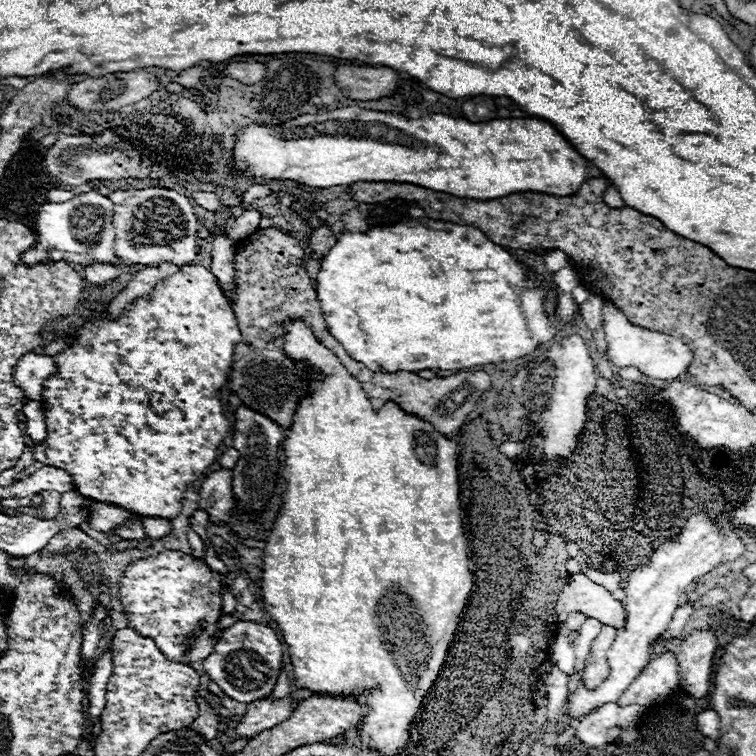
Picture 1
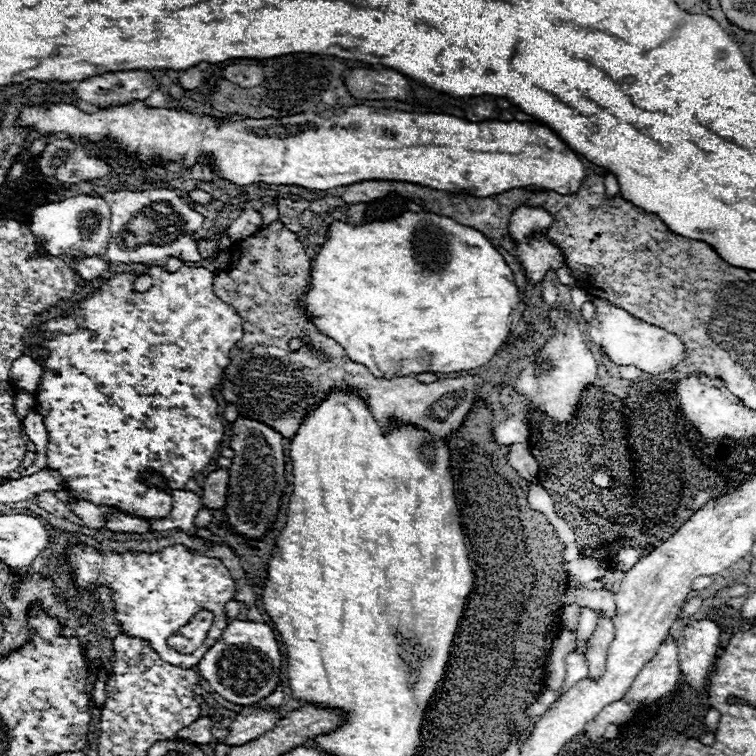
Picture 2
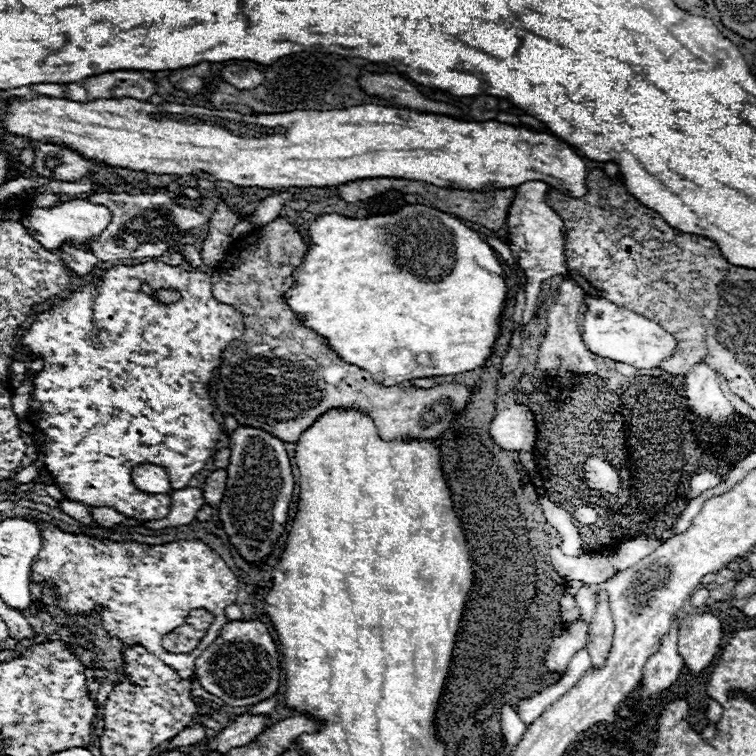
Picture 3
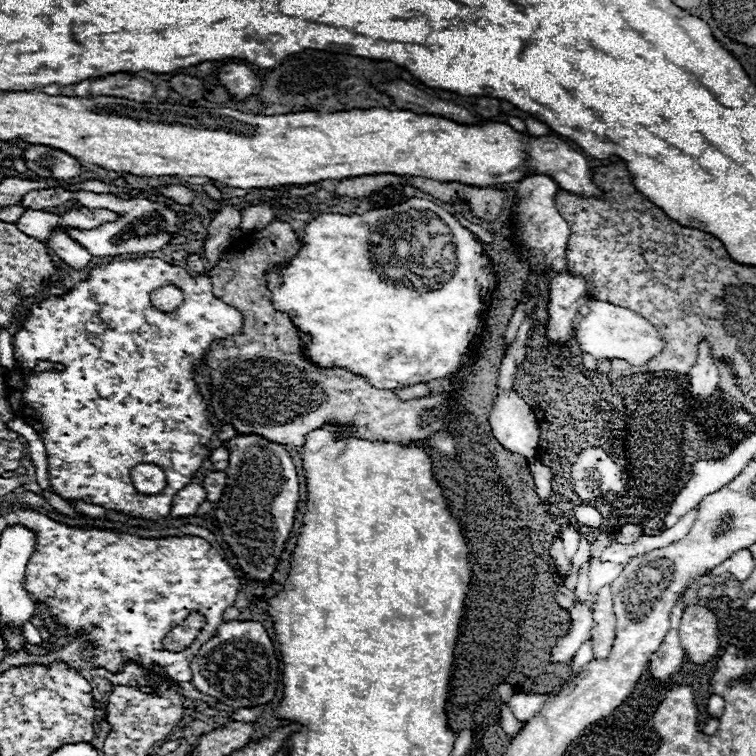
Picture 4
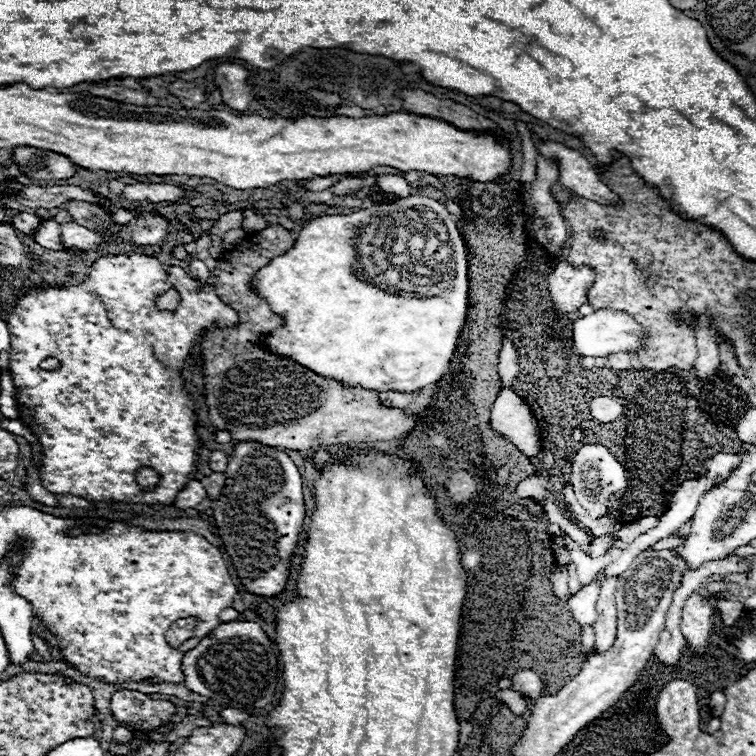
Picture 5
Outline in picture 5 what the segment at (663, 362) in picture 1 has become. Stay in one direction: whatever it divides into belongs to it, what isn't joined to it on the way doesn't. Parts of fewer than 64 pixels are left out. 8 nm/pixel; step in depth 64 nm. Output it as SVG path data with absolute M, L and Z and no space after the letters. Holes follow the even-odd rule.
M598 310L590 316L582 316L572 322L572 352L582 358L584 356L602 358L614 352L636 350L640 346L640 334L642 334L640 324L636 324L630 316L612 310Z

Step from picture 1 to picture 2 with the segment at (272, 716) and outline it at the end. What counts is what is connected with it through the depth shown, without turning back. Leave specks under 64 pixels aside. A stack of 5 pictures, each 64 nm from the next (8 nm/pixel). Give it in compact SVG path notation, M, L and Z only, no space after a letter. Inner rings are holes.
M248 706L230 724L228 736L224 738L224 744L242 746L242 744L258 738L266 730L272 730L278 720L280 718L278 718L276 710L262 710L256 706Z

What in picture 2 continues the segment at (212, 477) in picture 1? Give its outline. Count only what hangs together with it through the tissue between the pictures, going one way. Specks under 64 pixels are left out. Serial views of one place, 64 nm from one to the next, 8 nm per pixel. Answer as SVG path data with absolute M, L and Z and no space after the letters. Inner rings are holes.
M216 470L210 472L204 478L202 486L202 504L210 510L222 510L226 504L226 492L228 492L228 470Z

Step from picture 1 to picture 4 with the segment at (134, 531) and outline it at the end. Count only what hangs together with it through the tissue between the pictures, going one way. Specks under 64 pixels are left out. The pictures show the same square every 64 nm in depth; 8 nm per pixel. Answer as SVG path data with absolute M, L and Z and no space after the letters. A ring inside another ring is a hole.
M68 500L70 506L74 506L78 512L86 514L86 516L92 516L92 518L104 518L106 516L106 510L102 506L96 506L96 504L88 504L88 502L82 502L82 500Z

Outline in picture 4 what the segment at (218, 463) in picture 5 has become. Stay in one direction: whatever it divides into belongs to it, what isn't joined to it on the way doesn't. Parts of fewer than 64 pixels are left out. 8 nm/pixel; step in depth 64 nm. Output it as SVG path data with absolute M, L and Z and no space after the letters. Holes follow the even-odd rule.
M214 448L210 452L210 462L212 462L212 468L214 470L226 470L228 466L228 450L226 448Z

